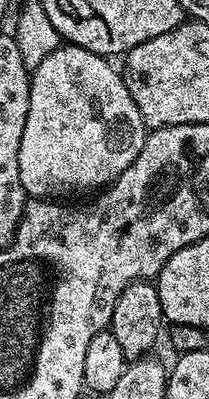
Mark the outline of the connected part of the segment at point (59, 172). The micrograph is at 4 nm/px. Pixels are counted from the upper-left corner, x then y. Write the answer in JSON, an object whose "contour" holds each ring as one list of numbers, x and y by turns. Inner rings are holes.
{"contour":[[63,44,50,53,50,57,42,60,42,65,31,68,30,71,30,109,26,113,26,129,22,129,22,145,18,145,18,177,22,181,22,189,25,196,34,199,50,199,53,201,64,201,69,197,84,197,87,191,91,193,99,192,101,189,109,187,116,178,142,153,142,145,146,128,142,121,142,113,138,113,138,105,134,105,134,97,130,97,130,89,126,89,123,74,111,67,109,60,103,55,92,53,89,50,82,49,80,46,72,44]]}

